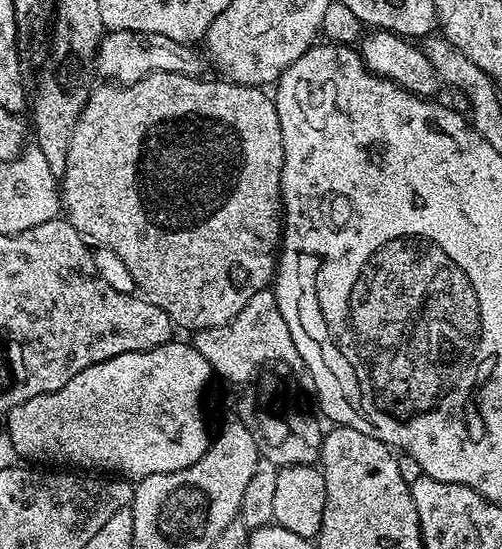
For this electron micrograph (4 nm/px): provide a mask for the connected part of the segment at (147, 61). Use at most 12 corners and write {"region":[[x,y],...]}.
{"region":[[107,31],[93,67],[122,85],[149,73],[204,74],[198,46]]}

